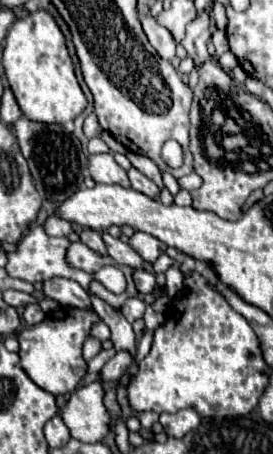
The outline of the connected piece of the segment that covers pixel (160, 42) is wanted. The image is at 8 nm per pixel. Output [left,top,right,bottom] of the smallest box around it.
[141,16,175,60]

